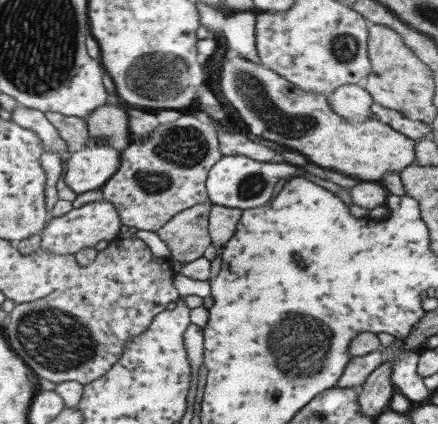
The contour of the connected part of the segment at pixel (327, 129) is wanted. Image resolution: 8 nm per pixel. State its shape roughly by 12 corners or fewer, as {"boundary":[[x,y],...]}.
{"boundary":[[222,61],[220,92],[250,135],[324,169],[378,182],[415,141],[373,117],[349,123],[326,95]]}

